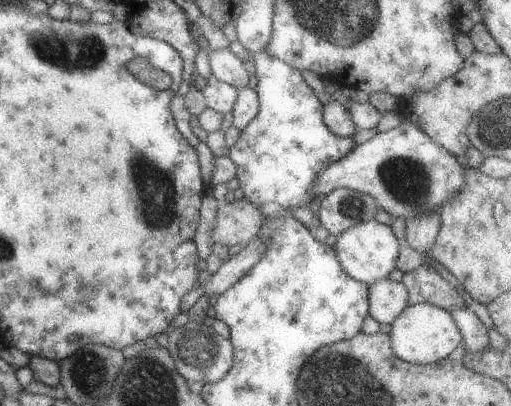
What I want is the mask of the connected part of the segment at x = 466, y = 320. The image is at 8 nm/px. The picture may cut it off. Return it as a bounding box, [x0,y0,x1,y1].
[446,306,489,352]

